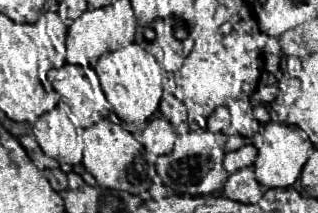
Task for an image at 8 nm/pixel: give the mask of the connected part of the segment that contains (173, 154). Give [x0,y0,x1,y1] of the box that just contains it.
[155,132,227,196]

